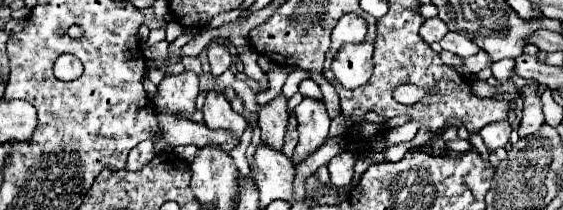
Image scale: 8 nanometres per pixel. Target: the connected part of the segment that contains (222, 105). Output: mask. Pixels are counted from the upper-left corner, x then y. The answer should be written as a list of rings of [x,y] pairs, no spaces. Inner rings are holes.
[[[208,90],[206,92],[204,124],[208,128],[226,128],[226,130],[232,130],[232,134],[236,138],[240,138],[244,128],[246,128],[244,116],[236,114],[230,108],[230,102],[224,98],[224,94],[218,92],[218,90]]]

